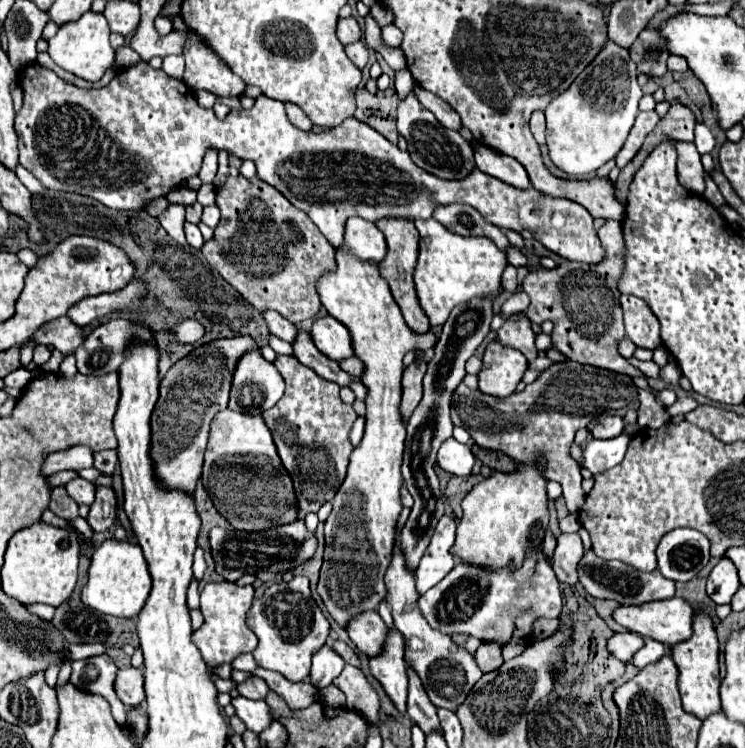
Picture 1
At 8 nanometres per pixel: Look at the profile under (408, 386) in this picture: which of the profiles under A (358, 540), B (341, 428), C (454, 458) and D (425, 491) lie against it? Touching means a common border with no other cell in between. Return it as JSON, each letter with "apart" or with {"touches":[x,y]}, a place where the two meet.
{"A":{"touches":[401,396]},"B":"apart","C":"apart","D":{"touches":[421,395]}}

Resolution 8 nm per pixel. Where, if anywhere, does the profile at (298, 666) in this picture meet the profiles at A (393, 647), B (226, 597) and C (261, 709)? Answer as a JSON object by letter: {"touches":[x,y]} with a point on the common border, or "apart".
{"A":"apart","B":{"touches":[249,627]},"C":"apart"}

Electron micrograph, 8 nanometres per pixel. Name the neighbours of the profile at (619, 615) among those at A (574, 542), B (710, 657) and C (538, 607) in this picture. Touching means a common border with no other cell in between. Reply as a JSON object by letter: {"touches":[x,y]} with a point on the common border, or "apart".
{"A":"apart","B":{"touches":[691,630]},"C":"apart"}

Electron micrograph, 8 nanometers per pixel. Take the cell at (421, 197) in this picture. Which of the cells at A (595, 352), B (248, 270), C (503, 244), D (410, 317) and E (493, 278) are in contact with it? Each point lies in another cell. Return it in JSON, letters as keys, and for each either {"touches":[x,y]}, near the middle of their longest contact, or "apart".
{"A":{"touches":[590,263]},"B":{"touches":[297,208]},"C":{"touches":[473,208]},"D":{"touches":[396,217]},"E":{"touches":[422,218]}}

